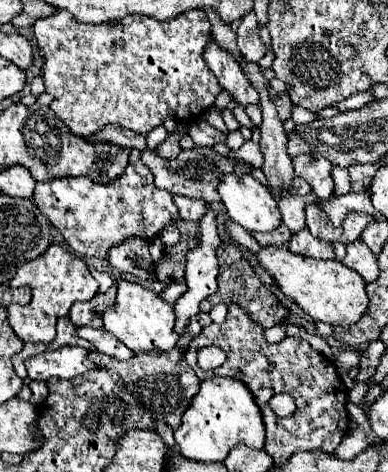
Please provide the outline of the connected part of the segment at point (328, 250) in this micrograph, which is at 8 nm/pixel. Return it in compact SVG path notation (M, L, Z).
M302 229L302 231L294 233L290 243L288 243L288 249L294 251L294 253L300 253L300 255L306 255L306 257L322 259L322 261L328 261L328 259L336 257L332 243L316 239L308 229Z

